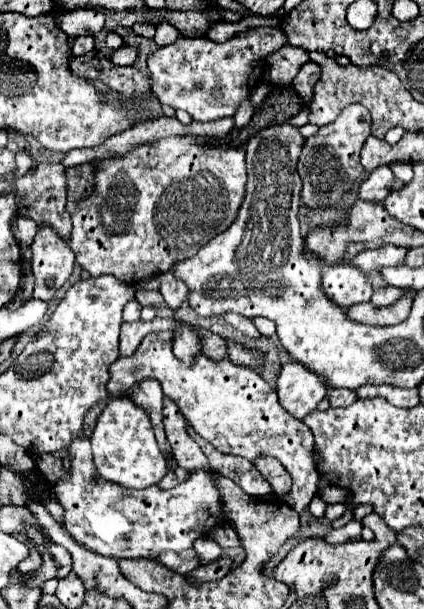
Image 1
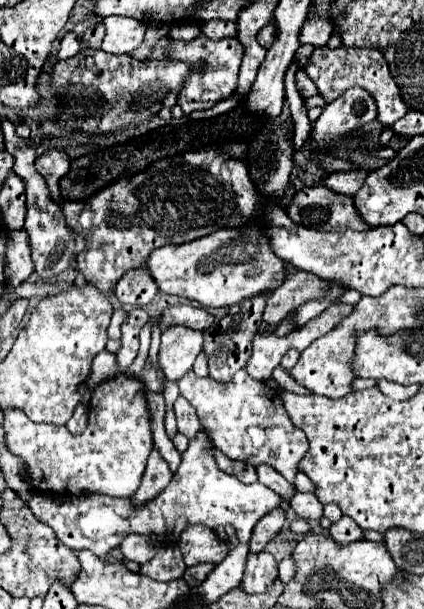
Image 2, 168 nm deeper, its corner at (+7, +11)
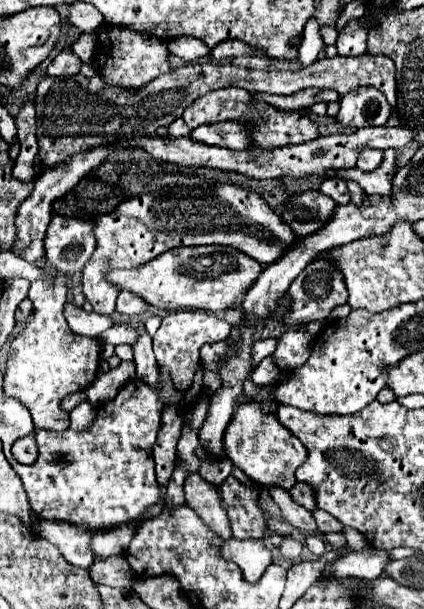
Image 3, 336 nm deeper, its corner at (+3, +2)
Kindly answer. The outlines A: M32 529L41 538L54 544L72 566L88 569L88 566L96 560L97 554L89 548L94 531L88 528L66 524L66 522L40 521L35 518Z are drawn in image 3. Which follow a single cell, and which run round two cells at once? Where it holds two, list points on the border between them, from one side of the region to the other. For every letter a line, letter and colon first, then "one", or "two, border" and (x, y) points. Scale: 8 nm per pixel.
A: one

